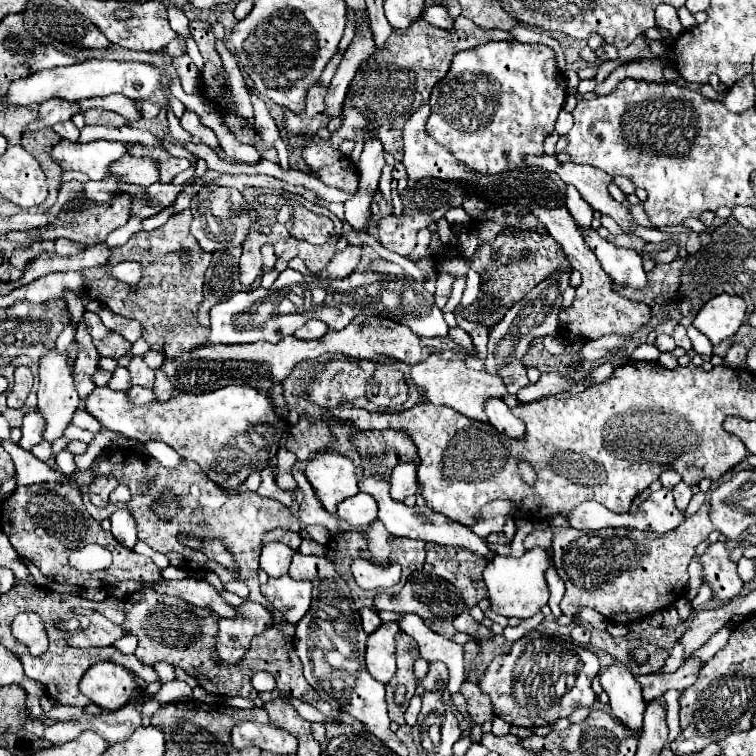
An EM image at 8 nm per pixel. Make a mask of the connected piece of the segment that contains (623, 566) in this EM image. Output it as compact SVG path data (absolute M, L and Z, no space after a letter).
M705 502L695 516L667 532L639 532L631 528L605 530L573 530L555 528L549 522L533 522L535 528L551 530L553 534L553 562L565 582L565 596L561 610L565 616L577 616L583 608L593 608L611 624L631 624L657 610L667 608L683 596L689 582L687 566L695 556L695 548L713 532L709 520L709 502Z

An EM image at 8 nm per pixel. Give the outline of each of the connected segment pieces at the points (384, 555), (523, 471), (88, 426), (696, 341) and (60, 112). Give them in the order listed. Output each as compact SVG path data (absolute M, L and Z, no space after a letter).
M375 520L369 528L367 528L367 538L369 538L369 550L373 554L373 560L379 564L389 564L389 556L391 556L391 534L385 532L383 522Z
M521 462L521 464L519 464L519 476L521 476L521 480L523 480L525 484L529 484L529 486L533 486L535 480L537 480L537 474L535 474L535 470L533 470L533 466L531 466L529 462Z
M77 410L77 414L73 416L73 424L77 424L79 428L85 428L85 430L89 430L89 432L93 432L93 434L97 434L99 430L101 430L101 424L89 414L89 412L85 412L85 410Z
M689 326L687 328L687 336L691 338L691 342L693 342L693 350L695 352L699 352L699 354L713 354L713 344L697 330L697 328L693 328L693 326Z
M47 100L47 102L39 104L39 114L37 114L35 122L31 122L29 126L25 126L23 132L35 132L35 130L51 128L53 124L71 120L73 116L75 116L75 102L67 102L67 100Z

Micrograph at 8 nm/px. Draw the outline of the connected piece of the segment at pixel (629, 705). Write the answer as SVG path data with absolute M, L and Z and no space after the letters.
M615 662L601 672L601 686L609 694L609 706L613 716L633 734L641 732L645 700L641 696L641 686L629 672L629 666Z

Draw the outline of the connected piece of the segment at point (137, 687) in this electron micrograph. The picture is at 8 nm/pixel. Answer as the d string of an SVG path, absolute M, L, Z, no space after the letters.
M113 662L93 664L83 674L79 690L103 710L119 710L131 696L145 696L139 678Z

